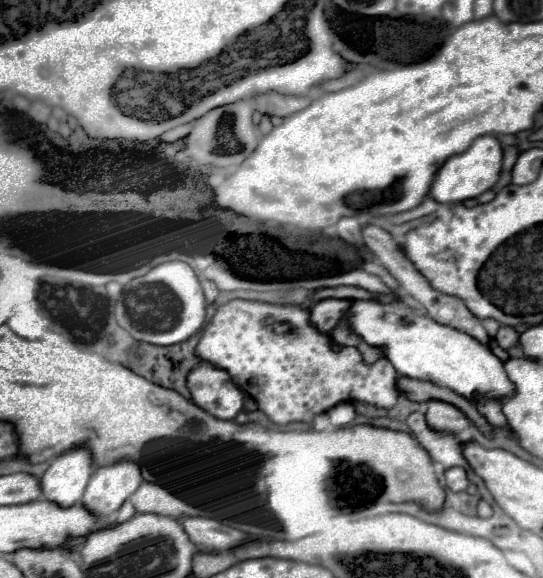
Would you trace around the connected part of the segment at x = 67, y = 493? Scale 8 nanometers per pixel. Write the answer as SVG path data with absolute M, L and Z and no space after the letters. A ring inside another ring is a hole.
M86 448L68 450L52 460L50 468L40 478L42 498L58 504L60 508L76 506L90 482L92 472L92 456Z

